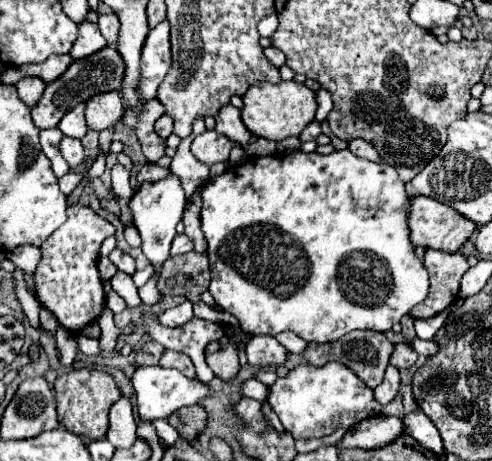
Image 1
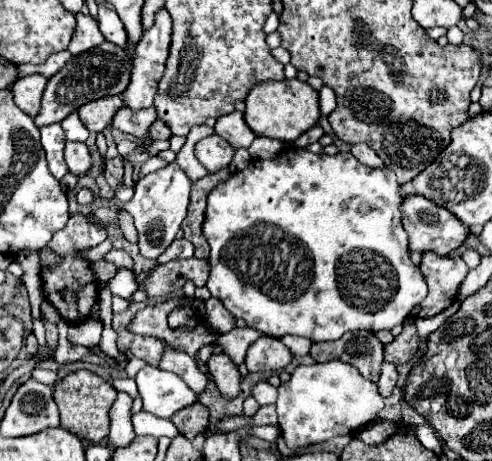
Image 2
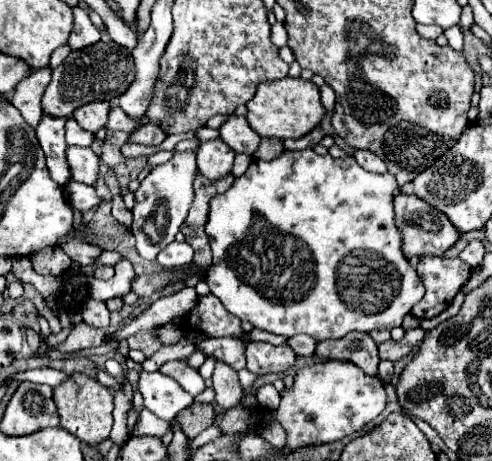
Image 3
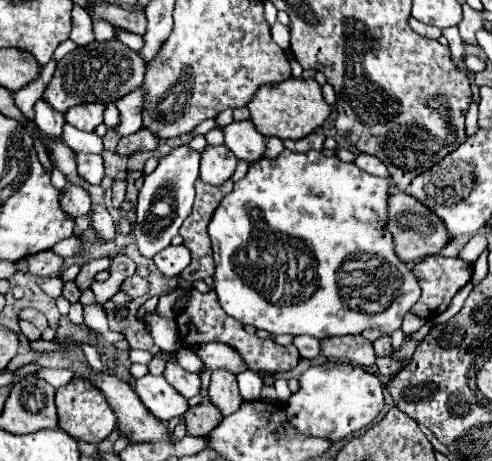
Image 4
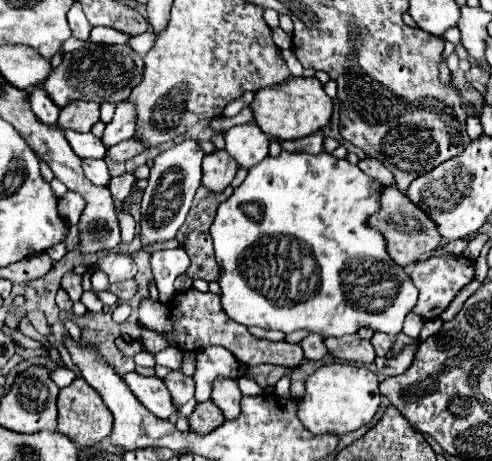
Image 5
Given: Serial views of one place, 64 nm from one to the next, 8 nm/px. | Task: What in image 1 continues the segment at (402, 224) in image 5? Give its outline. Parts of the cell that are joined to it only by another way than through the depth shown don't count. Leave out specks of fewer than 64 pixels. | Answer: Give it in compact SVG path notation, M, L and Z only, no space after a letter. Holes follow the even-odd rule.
M414 196L410 200L410 214L408 214L408 228L410 228L410 242L414 248L432 248L440 252L456 252L476 230L476 224L460 216L454 208L440 204L426 196Z

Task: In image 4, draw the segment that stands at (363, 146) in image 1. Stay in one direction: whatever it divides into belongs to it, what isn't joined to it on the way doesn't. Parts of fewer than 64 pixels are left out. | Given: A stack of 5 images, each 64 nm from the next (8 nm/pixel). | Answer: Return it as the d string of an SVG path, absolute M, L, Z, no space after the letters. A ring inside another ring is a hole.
M358 154L356 166L360 166L364 172L372 174L372 176L380 176L380 178L390 178L390 172L386 170L386 166L376 158L376 156L370 156L370 154Z

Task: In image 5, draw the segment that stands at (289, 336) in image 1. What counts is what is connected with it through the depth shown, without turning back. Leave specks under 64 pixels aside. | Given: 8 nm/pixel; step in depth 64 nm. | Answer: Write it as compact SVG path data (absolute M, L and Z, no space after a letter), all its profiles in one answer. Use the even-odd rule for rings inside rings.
M310 334L306 336L302 342L300 342L302 350L304 350L304 356L308 360L322 360L328 350L326 350L326 344L324 344L324 338L320 334Z

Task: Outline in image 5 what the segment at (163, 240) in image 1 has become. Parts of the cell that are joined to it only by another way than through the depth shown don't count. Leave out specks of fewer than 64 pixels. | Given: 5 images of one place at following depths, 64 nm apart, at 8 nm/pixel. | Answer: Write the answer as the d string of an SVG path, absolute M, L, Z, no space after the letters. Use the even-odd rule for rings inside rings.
M182 140L174 144L170 150L160 152L154 158L154 166L150 168L148 186L142 196L142 244L170 240L176 236L180 226L186 220L186 214L192 206L192 198L196 190L202 186L202 158L206 154L200 148L198 140Z

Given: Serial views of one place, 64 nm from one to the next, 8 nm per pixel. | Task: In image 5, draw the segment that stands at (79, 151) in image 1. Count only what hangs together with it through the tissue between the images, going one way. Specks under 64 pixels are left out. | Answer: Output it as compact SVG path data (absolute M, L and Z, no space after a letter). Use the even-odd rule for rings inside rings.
M82 160L82 168L84 168L84 176L94 186L108 186L110 172L104 160Z

